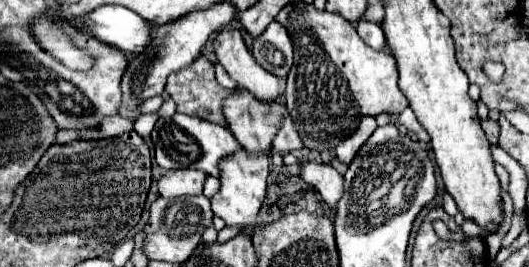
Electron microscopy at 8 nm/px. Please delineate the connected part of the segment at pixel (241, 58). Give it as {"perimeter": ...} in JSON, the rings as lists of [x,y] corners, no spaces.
{"perimeter":[[[233,26],[223,28],[217,34],[213,48],[219,64],[227,70],[227,74],[239,88],[249,90],[257,100],[265,102],[277,102],[283,98],[283,88],[279,84],[279,78],[265,72],[253,60],[237,28]]]}

